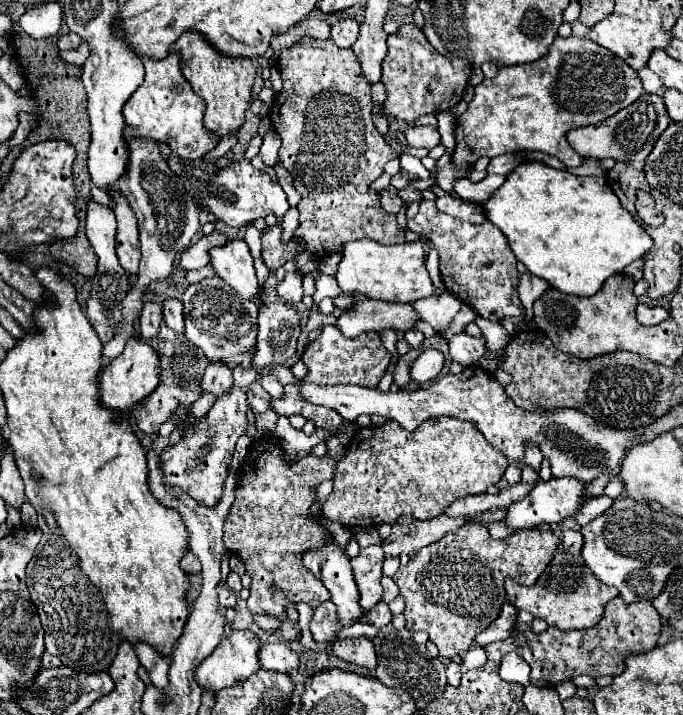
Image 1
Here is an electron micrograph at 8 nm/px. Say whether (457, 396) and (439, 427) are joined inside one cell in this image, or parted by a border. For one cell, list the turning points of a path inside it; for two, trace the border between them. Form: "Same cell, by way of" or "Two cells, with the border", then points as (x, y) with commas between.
Two cells, with the border (388, 420), (395, 420), (402, 428), (405, 428), (408, 432), (413, 432), (429, 419), (447, 415), (450, 418), (471, 422), (492, 446)

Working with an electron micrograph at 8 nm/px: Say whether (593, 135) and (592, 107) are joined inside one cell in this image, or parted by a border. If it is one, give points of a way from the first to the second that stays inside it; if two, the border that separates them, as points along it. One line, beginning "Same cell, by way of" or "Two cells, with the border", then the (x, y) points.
Two cells, with the border (583, 158), (568, 144), (566, 134), (576, 128), (604, 123)

